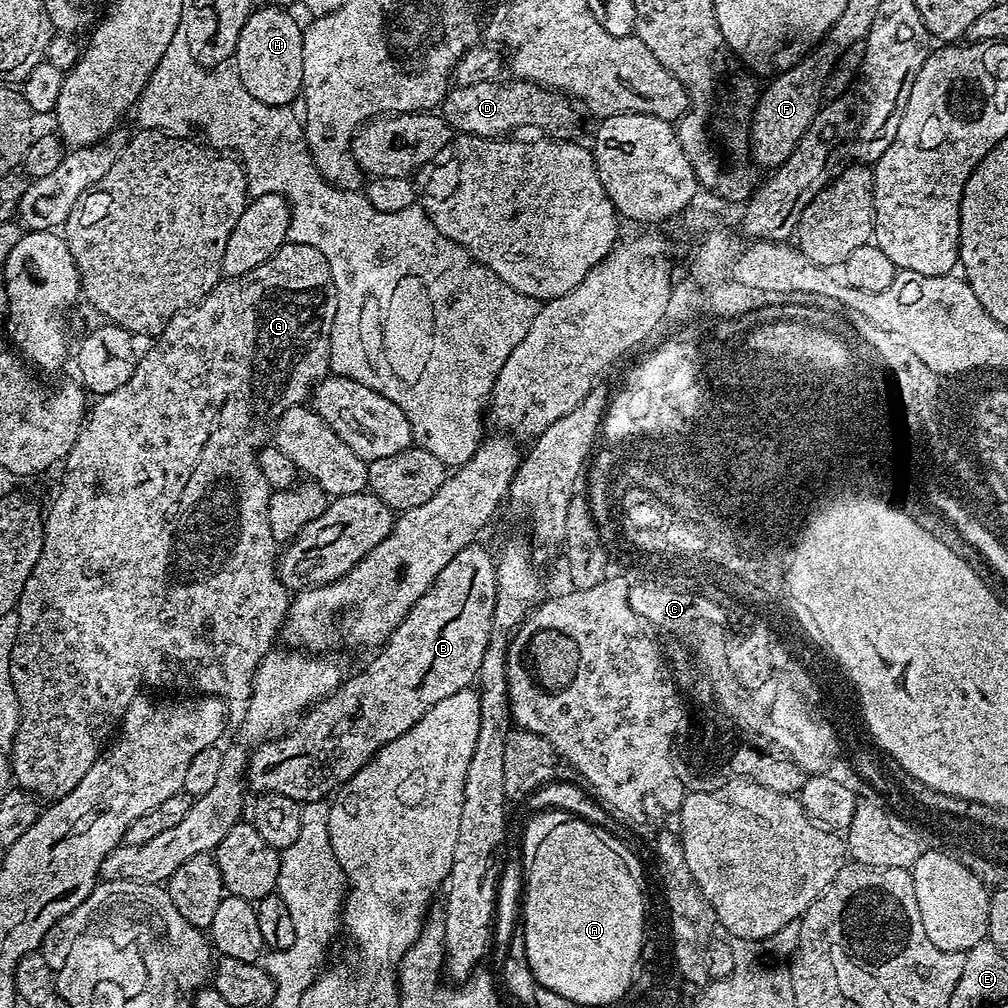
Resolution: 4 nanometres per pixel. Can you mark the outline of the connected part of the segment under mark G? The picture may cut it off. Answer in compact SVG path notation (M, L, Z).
M286 243L277 250L271 258L266 262L262 262L262 266L258 266L253 272L247 272L245 276L239 278L224 278L220 283L214 286L214 290L210 290L210 294L206 299L201 300L199 304L188 308L184 312L179 312L173 320L166 326L166 330L155 337L152 349L148 353L141 355L136 361L136 369L130 378L130 382L126 382L126 386L118 386L118 390L114 390L110 394L99 397L91 405L90 413L87 415L86 423L80 437L76 440L76 445L70 450L70 454L62 461L62 469L64 468L64 477L60 480L60 489L56 492L56 497L52 500L52 509L47 509L44 516L44 546L42 554L38 558L38 562L34 566L34 570L30 574L30 578L24 584L24 589L20 595L20 602L15 607L18 614L18 638L14 642L14 650L10 658L10 678L14 682L14 690L18 698L18 706L20 707L20 725L16 731L10 745L10 763L12 766L12 775L15 783L19 785L25 792L32 793L37 798L43 798L45 801L51 802L57 800L58 797L66 795L70 790L74 790L74 786L78 786L78 782L82 782L82 778L86 778L86 770L90 770L90 766L94 766L94 762L100 759L105 751L106 745L109 743L110 737L121 727L126 710L130 706L130 702L136 696L141 695L143 684L149 684L152 688L177 688L180 694L199 694L201 696L218 696L225 702L233 702L232 700L240 700L247 702L252 697L252 682L256 678L256 671L262 662L262 658L267 652L273 651L272 644L281 635L284 619L288 617L288 605L290 603L290 590L280 580L278 571L278 545L274 534L270 534L270 498L274 489L266 482L266 474L260 469L260 458L258 449L267 445L270 440L270 425L280 419L280 415L286 410L303 405L305 401L312 395L312 389L329 375L330 369L330 342L332 341L332 327L336 321L336 311L338 310L338 276L332 270L332 263L326 258L326 254L322 254L322 250L318 250L314 246L306 246L305 244Z

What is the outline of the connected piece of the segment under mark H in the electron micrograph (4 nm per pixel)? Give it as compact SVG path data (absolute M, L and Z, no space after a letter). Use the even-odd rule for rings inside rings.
M260 8L240 35L240 43L234 53L234 61L240 67L239 80L246 90L258 98L258 102L288 106L295 96L301 95L304 86L304 34L305 29L288 12L280 8Z

